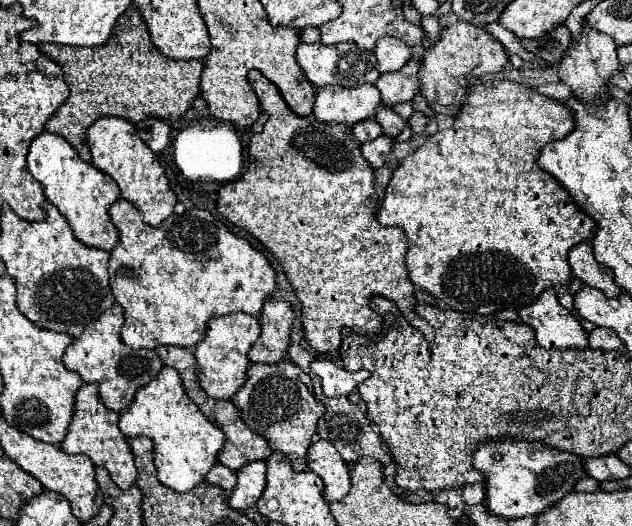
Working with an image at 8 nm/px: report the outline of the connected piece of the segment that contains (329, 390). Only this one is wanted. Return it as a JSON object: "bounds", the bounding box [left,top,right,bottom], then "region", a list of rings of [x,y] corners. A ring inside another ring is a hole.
{"bounds":[310,359,370,397],"region":[[[316,359],[310,363],[312,373],[316,373],[322,381],[322,389],[326,397],[336,397],[336,395],[350,395],[356,391],[356,385],[366,381],[370,377],[368,371],[346,371],[338,367],[332,361],[326,359]]]}

